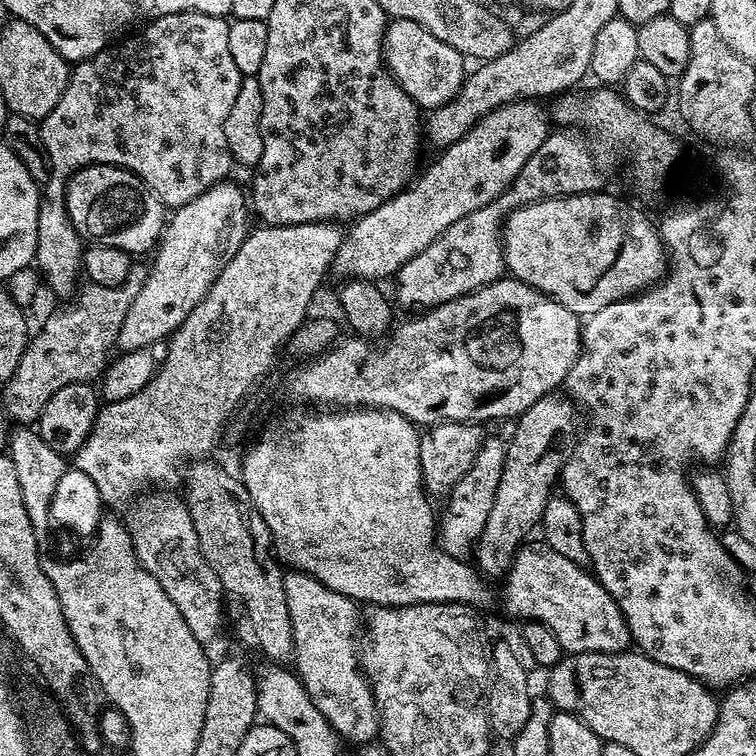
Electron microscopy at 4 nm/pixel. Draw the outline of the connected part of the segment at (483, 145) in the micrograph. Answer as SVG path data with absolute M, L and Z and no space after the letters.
M515 100L513 104L503 104L500 108L495 108L488 116L482 116L480 123L476 124L471 130L466 133L463 140L454 142L449 148L443 149L439 153L440 160L436 160L428 169L421 171L415 177L414 183L407 190L392 196L382 206L378 206L374 210L370 210L366 215L359 217L351 225L352 229L347 229L344 232L344 240L338 246L336 257L332 260L331 271L337 272L340 278L351 278L353 280L371 280L373 282L383 281L383 276L388 278L395 277L395 274L400 267L406 262L410 262L410 258L414 258L414 254L422 254L422 250L426 250L426 246L430 246L430 242L434 242L434 238L438 238L438 234L442 234L442 230L446 230L454 222L458 222L458 218L466 218L466 214L474 214L474 210L482 210L482 206L486 206L490 202L494 202L505 190L514 182L514 178L518 178L518 170L522 170L522 166L526 166L526 162L530 162L530 154L534 154L534 150L538 150L538 146L542 146L542 142L550 135L550 116L543 108L543 103L536 100Z

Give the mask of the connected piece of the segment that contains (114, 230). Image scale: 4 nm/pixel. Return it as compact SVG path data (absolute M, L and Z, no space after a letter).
M91 164L88 168L78 169L78 171L68 179L68 186L64 190L64 201L68 207L68 217L72 219L72 224L76 227L76 231L80 233L85 241L91 242L92 244L114 246L114 250L122 250L129 254L137 254L136 252L144 252L147 248L149 248L149 250L155 249L164 231L164 225L166 223L165 205L161 204L160 201L156 199L152 189L149 188L147 184L143 184L139 176L135 176L133 172L127 172L123 166L117 166L115 164Z

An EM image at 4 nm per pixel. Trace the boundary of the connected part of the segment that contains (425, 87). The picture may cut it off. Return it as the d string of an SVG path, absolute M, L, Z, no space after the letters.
M389 19L384 30L384 67L388 73L410 94L410 98L421 110L446 106L458 94L466 75L466 58L454 46L446 46L434 38L430 30L418 26L418 22Z

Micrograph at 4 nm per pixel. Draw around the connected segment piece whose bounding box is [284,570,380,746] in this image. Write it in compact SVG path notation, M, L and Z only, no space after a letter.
M289 571L284 577L284 589L286 590L286 606L290 614L290 626L292 627L292 658L294 672L299 676L310 702L324 715L326 722L330 724L341 741L348 740L355 746L363 746L373 743L380 731L380 712L376 708L376 699L372 693L372 687L364 679L363 672L358 667L358 640L355 640L356 627L361 627L362 612L357 601L349 596L338 594L330 590L330 586L322 586L314 577L307 576L305 572Z

